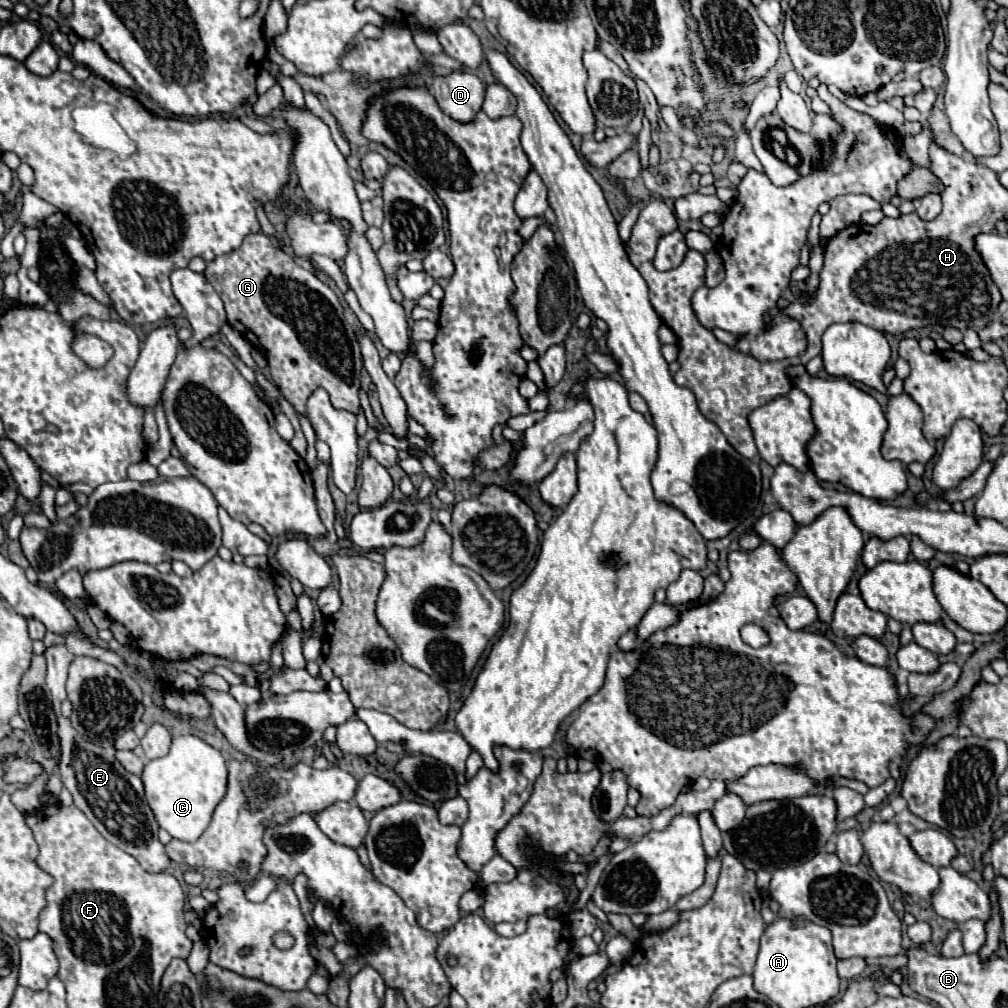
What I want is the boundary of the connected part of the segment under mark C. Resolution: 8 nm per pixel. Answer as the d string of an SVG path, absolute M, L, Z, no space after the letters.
M194 735L174 737L168 755L148 761L142 771L146 801L158 825L180 841L196 841L206 831L216 805L224 797L226 777L226 761L220 751Z

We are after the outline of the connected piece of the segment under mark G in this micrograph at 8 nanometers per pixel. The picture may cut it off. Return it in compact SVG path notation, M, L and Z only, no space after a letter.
M264 233L246 235L236 251L220 255L214 261L210 261L206 265L204 275L214 285L216 293L222 297L228 323L234 329L238 329L252 343L252 347L264 353L266 361L270 359L268 367L274 385L300 415L308 417L306 401L316 387L328 391L334 409L346 409L350 413L358 413L362 353L354 325L348 321L338 295L326 283L322 283L316 275L296 265L294 257L276 247Z

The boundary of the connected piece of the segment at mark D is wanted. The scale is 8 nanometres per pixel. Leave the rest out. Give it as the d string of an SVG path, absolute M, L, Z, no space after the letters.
M456 71L448 77L434 77L432 95L438 107L458 123L474 121L484 103L484 83L470 73Z

